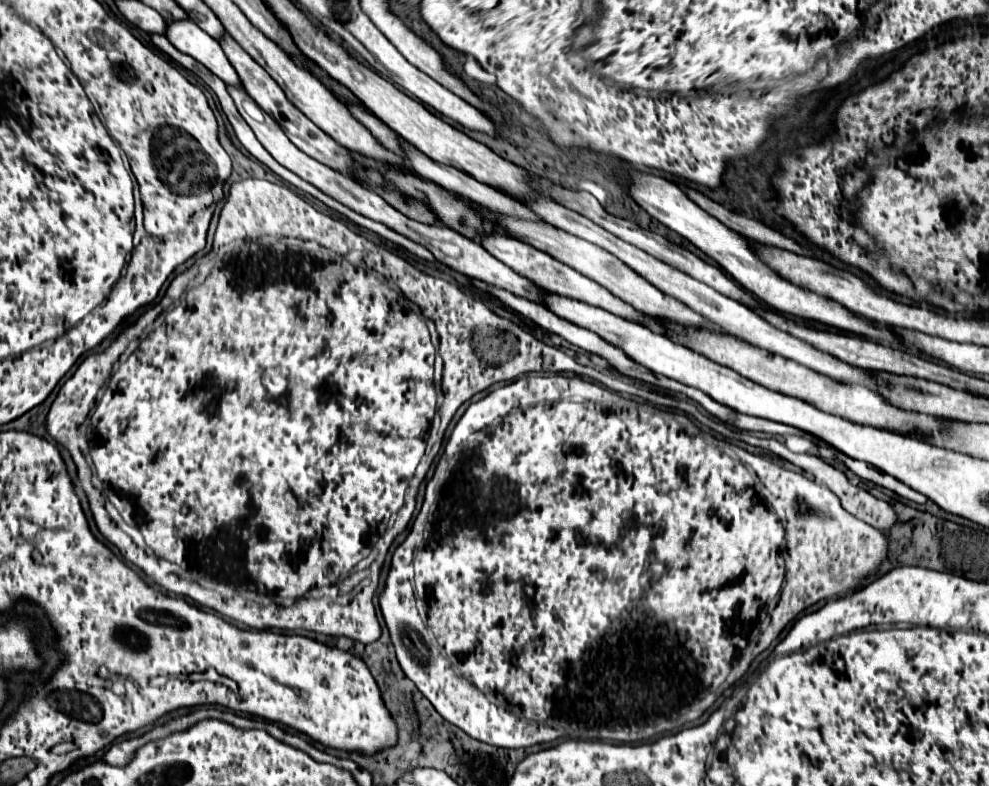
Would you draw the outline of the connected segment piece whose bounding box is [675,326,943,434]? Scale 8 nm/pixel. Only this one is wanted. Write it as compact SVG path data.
M675 326L675 330L683 330L683 334L687 334L687 342L677 342L677 344L683 344L689 350L703 354L705 358L727 366L765 388L771 388L775 392L781 392L781 394L787 394L793 398L801 398L827 414L835 414L835 416L847 418L857 424L883 428L883 430L891 430L897 434L907 434L911 430L921 430L921 432L929 434L929 432L937 432L943 426L943 418L895 408L895 406L887 404L873 390L867 390L863 386L847 386L847 382L833 382L833 378L827 378L825 374L807 370L805 366L791 362L789 358L779 358L779 354L771 354L769 350L759 350L759 346L751 346L749 342L743 342L737 336L711 334L711 330L687 330L687 326Z

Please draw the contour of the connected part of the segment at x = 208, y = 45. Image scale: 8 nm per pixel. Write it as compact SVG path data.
M193 20L169 22L167 38L179 50L207 66L215 76L219 76L229 86L239 86L239 76L231 70L227 56L219 50L219 42L215 42L209 34L205 34Z

